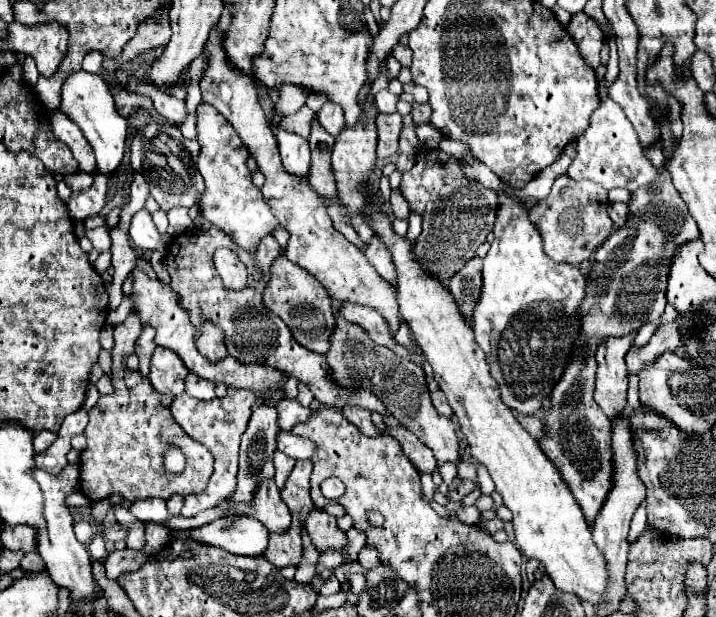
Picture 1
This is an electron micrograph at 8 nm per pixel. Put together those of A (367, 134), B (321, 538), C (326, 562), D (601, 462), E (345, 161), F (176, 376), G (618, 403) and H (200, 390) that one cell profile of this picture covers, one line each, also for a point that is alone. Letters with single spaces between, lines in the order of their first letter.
A E
B
C
D
F
G
H

